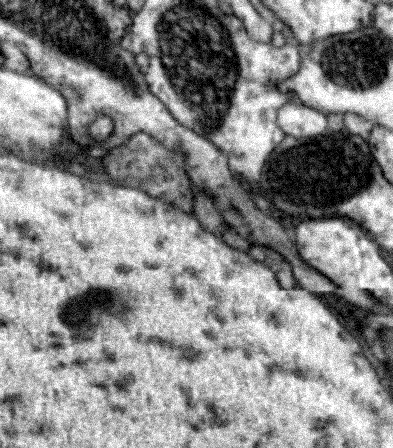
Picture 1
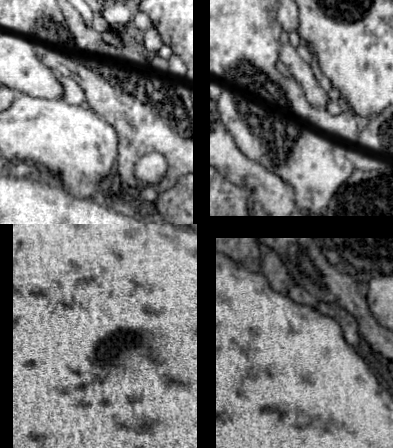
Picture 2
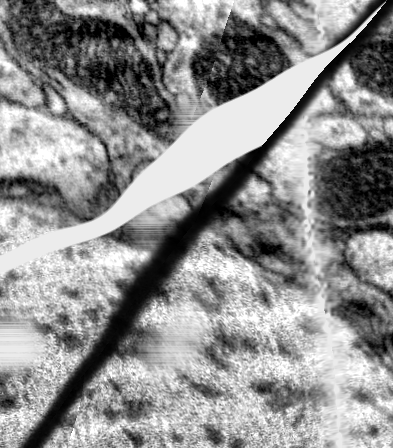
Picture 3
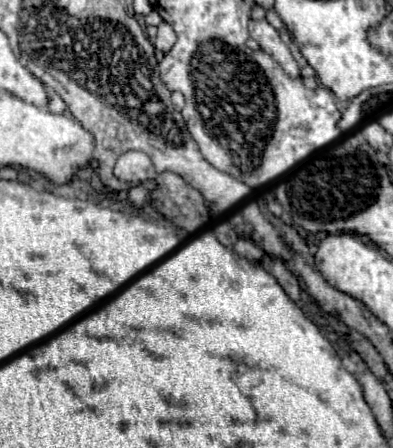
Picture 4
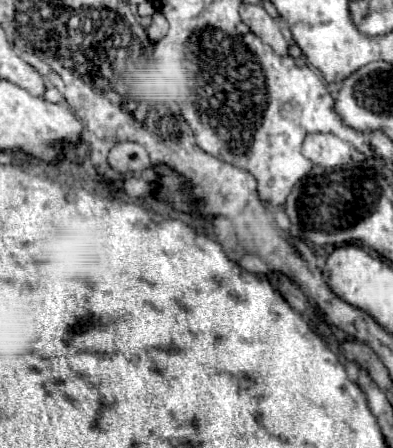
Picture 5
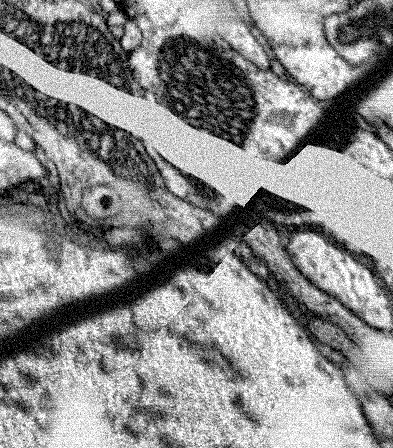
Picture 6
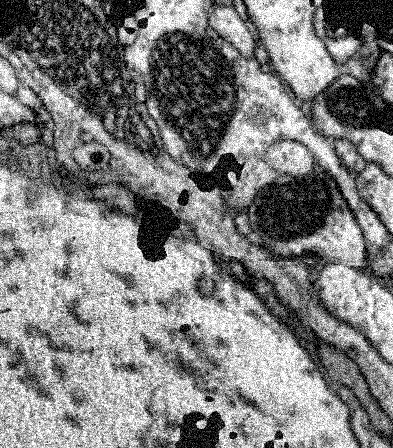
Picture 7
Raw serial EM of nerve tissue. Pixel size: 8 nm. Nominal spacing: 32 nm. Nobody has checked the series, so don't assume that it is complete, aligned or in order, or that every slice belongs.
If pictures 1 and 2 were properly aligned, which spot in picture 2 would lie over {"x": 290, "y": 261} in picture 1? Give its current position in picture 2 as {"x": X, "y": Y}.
{"x": 359, "y": 316}

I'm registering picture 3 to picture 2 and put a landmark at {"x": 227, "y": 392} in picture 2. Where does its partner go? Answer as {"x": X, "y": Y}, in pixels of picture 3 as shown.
{"x": 212, "y": 364}

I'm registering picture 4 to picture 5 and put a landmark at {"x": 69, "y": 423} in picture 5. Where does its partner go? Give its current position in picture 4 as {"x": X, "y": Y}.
{"x": 61, "y": 408}

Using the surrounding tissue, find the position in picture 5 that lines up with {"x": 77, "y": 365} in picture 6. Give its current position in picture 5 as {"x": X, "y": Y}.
{"x": 128, "y": 365}

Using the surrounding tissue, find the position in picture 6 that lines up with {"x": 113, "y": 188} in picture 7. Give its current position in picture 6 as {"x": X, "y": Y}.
{"x": 128, "y": 233}

